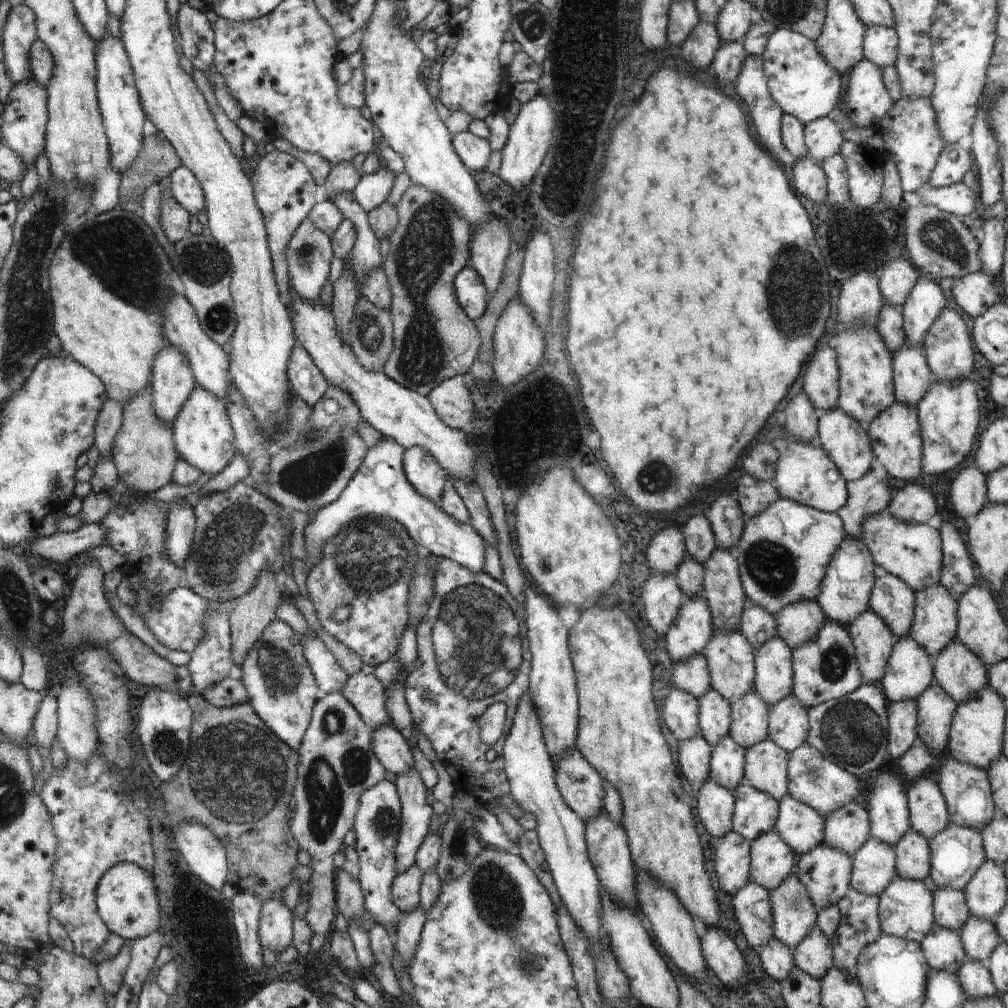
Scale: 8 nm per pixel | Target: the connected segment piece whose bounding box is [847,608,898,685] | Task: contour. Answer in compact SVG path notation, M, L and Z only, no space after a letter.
M869 608L847 630L855 648L855 659L863 682L880 685L891 650L898 638Z

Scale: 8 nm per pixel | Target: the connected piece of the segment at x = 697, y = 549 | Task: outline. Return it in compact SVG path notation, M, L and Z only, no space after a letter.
M700 512L698 516L692 516L681 531L685 538L688 556L700 564L704 564L718 547L704 512Z

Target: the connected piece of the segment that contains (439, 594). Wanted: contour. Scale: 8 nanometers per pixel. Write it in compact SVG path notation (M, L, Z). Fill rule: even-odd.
M439 558L433 579L435 597L416 627L418 659L421 663L405 678L406 702L417 731L424 732L430 740L436 751L436 758L452 777L456 790L475 797L491 814L497 807L501 807L509 815L519 819L524 812L510 792L503 767L503 748L513 725L518 699L529 690L531 652L524 626L524 612L504 583L490 577L485 571L472 572L452 559ZM494 703L506 704L507 719L504 734L494 744L487 745L482 742L477 720Z

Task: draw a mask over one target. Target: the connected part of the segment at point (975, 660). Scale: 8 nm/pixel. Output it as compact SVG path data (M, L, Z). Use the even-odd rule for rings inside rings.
M957 638L932 659L932 666L936 684L958 705L976 698L989 684L985 664Z

